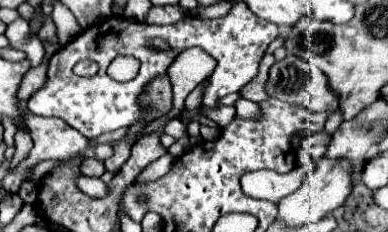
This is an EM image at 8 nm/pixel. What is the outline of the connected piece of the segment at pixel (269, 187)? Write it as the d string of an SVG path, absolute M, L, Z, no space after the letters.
M306 150L298 152L298 164L288 174L278 174L272 170L250 172L242 178L242 190L254 194L254 198L264 198L268 202L278 204L288 194L296 192L302 180L314 170L314 160Z

